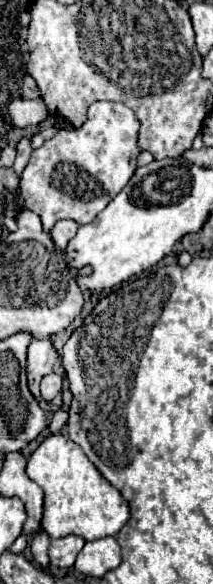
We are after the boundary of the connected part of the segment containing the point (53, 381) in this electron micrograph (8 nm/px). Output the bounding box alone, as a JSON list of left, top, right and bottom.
[41,373,63,401]

